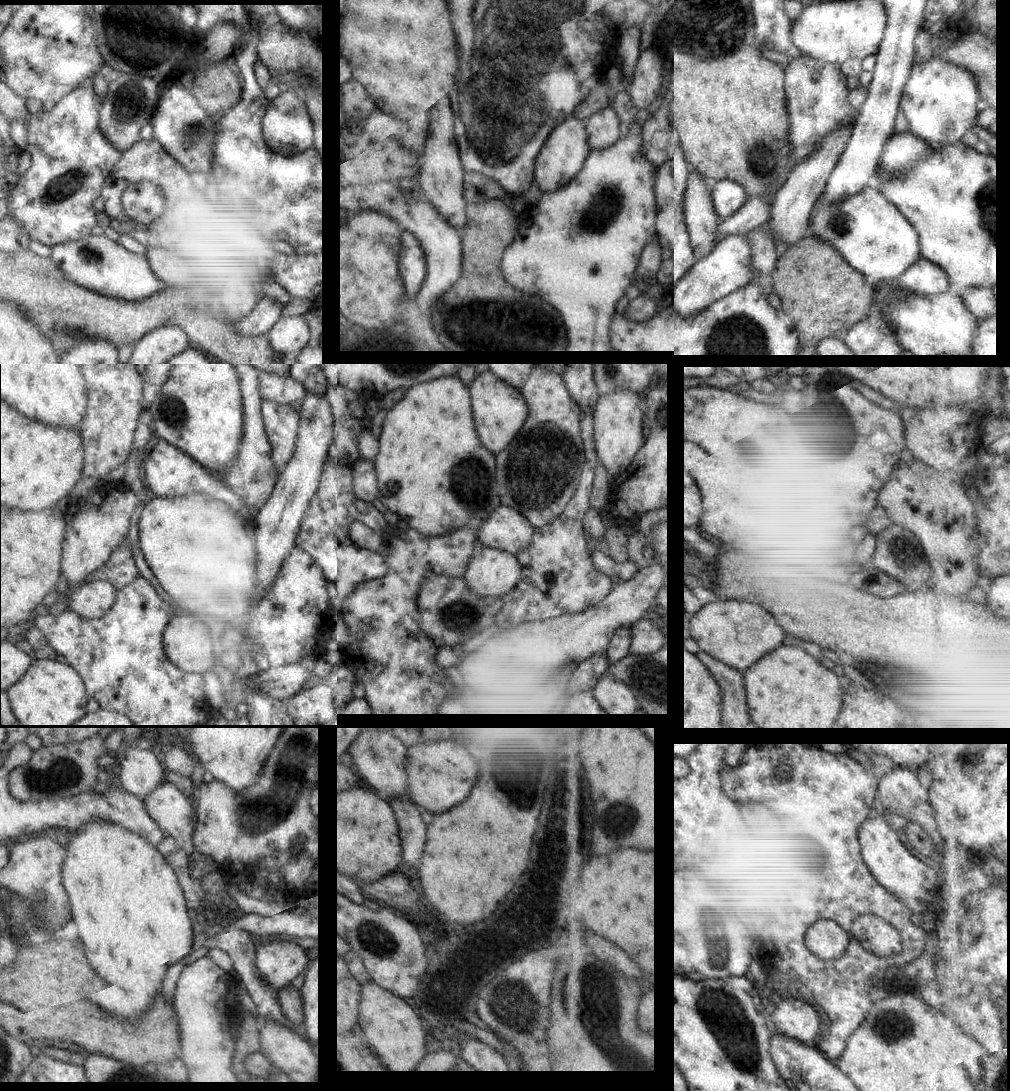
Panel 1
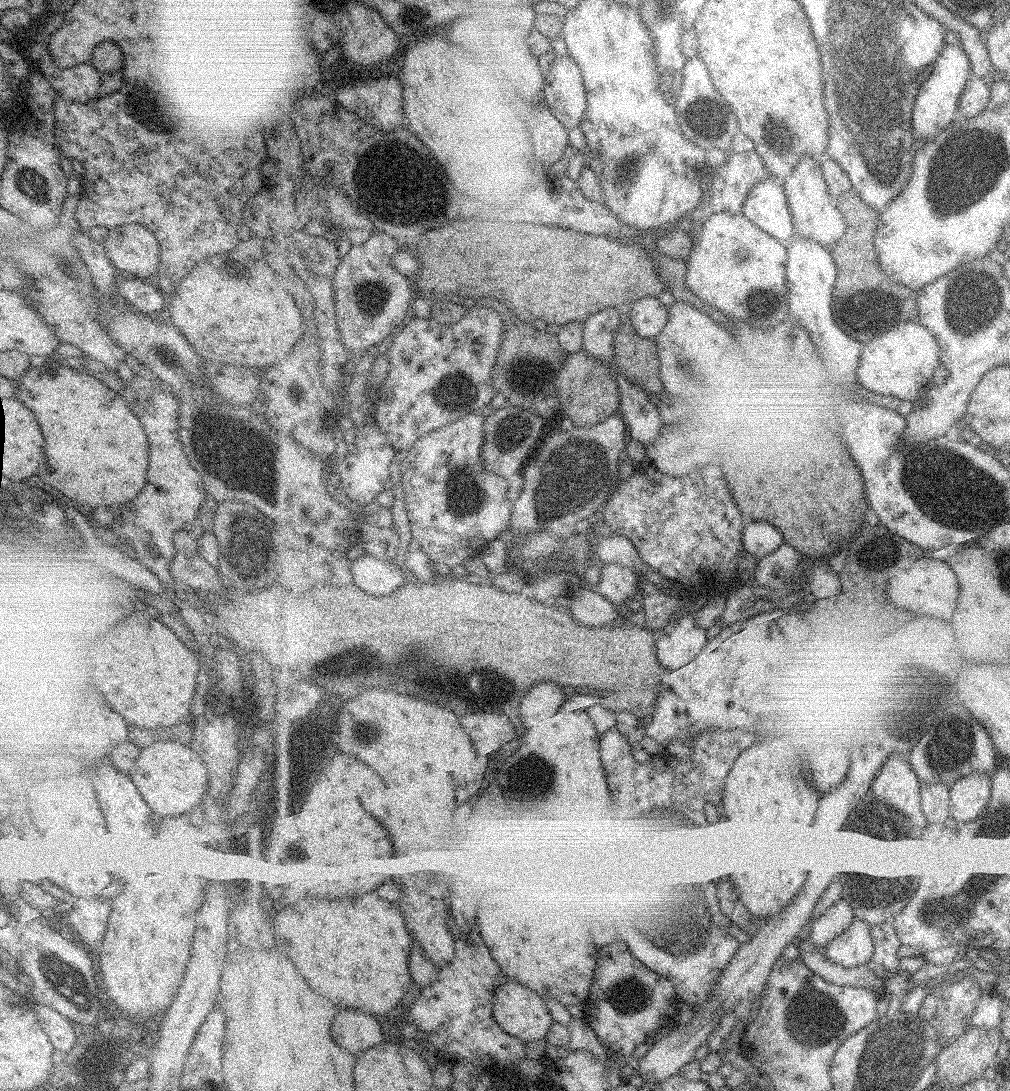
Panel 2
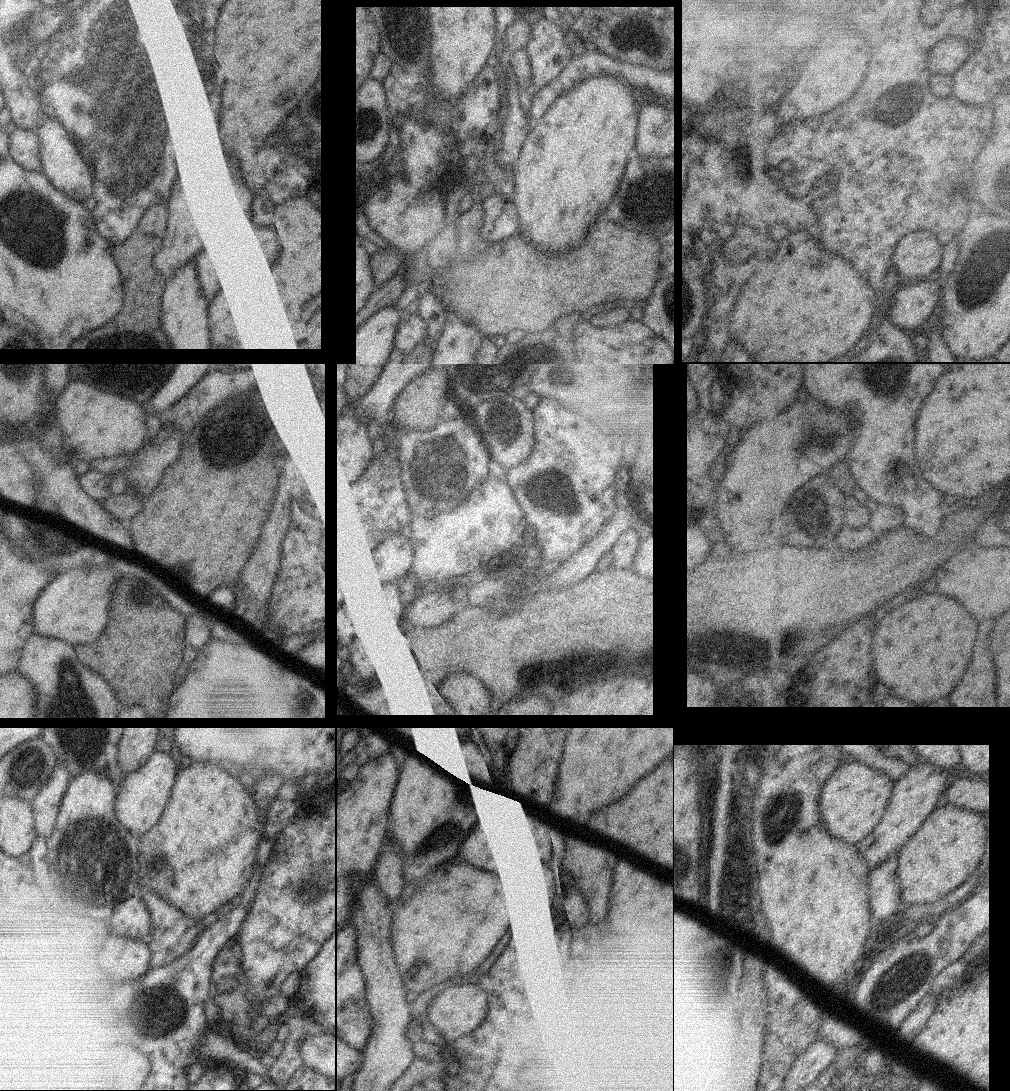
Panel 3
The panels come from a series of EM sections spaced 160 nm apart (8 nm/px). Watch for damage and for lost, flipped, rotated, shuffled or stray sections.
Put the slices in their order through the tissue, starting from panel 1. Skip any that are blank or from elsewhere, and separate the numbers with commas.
1, 3, 2

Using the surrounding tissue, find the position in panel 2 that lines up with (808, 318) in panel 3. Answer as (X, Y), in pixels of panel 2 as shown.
(240, 319)

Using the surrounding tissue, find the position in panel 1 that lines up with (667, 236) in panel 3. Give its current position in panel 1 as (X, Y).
(27, 961)

